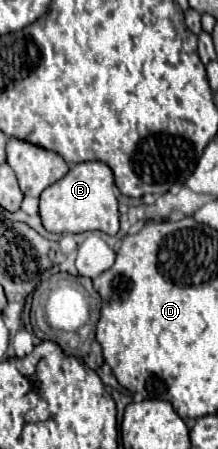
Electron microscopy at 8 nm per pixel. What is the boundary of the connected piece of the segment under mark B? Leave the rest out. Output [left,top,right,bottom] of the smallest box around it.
[39,162,119,236]

